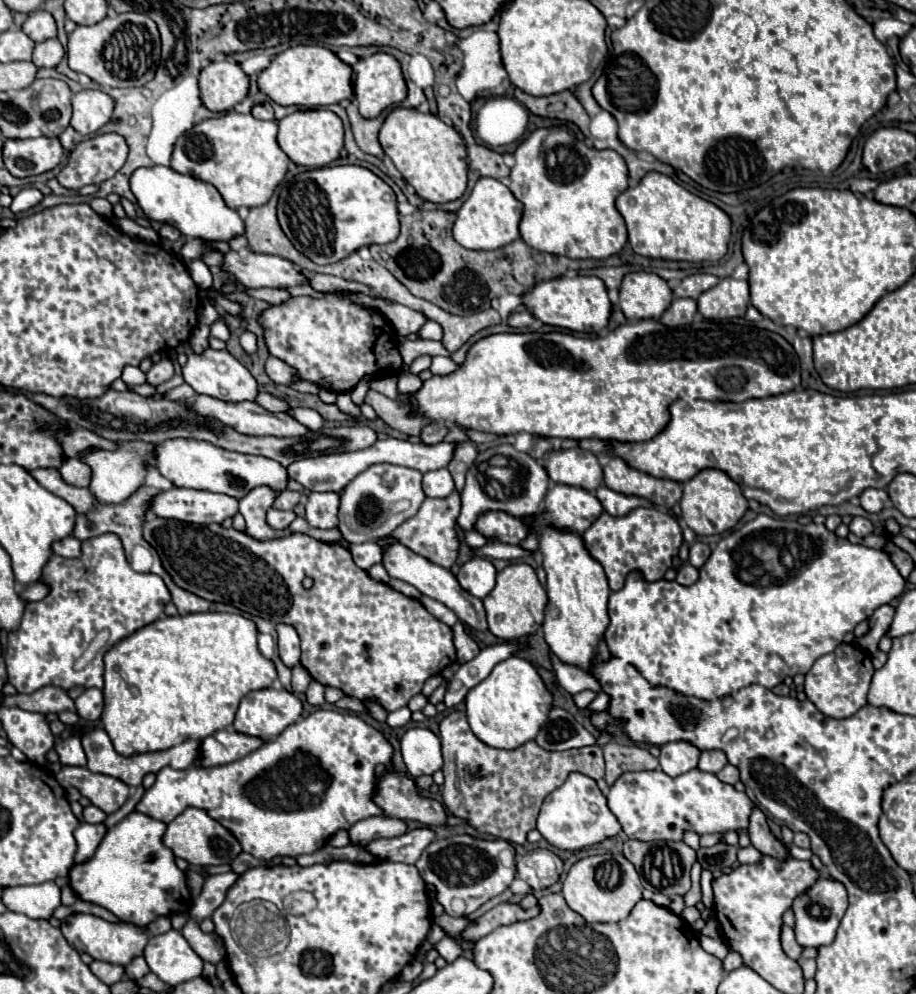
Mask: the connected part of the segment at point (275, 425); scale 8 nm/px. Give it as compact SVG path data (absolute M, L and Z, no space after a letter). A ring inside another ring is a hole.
M197 395L197 399L189 405L195 413L205 417L215 417L221 423L237 429L245 435L273 435L273 437L295 437L305 435L309 429L301 425L287 413L269 413L261 405L243 401L243 403L225 403L213 397Z

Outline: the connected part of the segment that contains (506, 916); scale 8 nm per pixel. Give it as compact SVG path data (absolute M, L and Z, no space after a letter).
M501 903L501 905L493 907L491 911L487 911L485 915L481 915L475 925L467 927L467 929L463 931L463 937L465 937L465 939L471 939L471 941L477 941L477 939L485 937L487 933L491 933L493 929L497 929L497 927L501 927L501 925L509 925L509 923L521 921L521 919L531 919L531 917L537 917L539 913L541 913L541 907L539 907L539 905L535 905L533 909L523 911L519 905Z

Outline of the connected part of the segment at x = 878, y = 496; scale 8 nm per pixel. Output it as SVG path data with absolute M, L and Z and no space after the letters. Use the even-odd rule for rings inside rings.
M865 489L865 491L859 495L859 501L861 501L861 507L863 507L867 513L879 513L879 511L885 507L887 491L885 491L885 489Z

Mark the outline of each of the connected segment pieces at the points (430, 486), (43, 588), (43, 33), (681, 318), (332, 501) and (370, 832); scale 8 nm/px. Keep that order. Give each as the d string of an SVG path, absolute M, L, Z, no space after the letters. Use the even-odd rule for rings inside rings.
M447 469L427 471L423 475L423 491L427 497L447 497L453 489L455 489L455 483Z
M37 583L37 585L31 585L31 587L27 587L27 589L19 589L17 587L17 593L25 599L25 601L43 601L47 595L49 595L49 585L47 583Z
M37 9L37 11L33 11L33 13L27 17L27 21L23 23L21 31L23 31L29 39L33 39L35 43L57 37L55 19L53 19L53 15L47 13L45 9Z
M673 299L671 307L661 315L659 323L663 323L665 327L687 325L687 323L691 323L695 313L697 313L695 299Z
M311 493L305 505L305 519L319 529L337 527L337 493Z
M367 817L363 821L357 821L349 829L349 837L353 843L365 843L373 841L377 837L401 837L407 833L407 825L401 819L389 819L389 817Z

